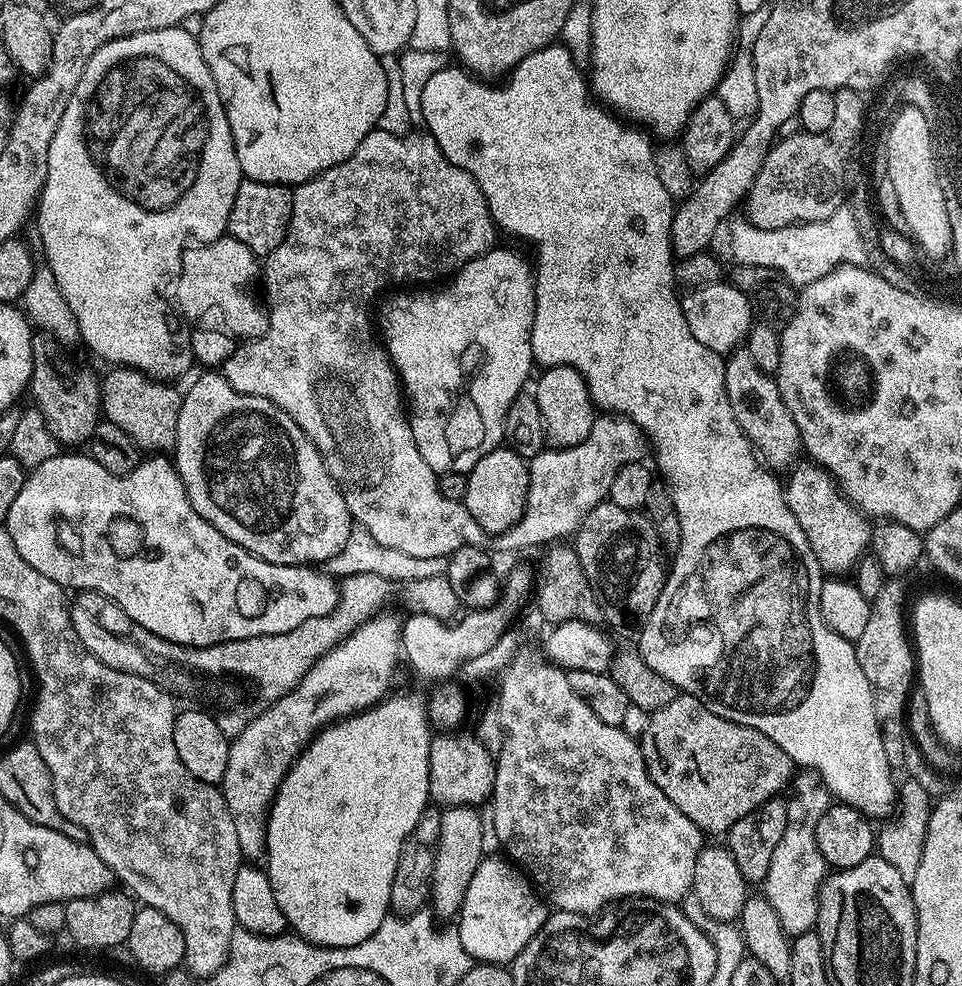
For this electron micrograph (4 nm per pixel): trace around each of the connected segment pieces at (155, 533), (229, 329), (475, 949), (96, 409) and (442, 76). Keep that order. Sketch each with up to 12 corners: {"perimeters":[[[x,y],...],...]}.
{"perimeters":[[[167,455],[25,475],[6,527],[65,590],[187,648],[340,601],[190,502]],[[227,234],[184,250],[174,281],[193,325],[244,342],[268,329],[258,257]],[[489,855],[458,913],[473,961],[507,965],[550,915],[527,875]],[[51,332],[32,338],[30,396],[60,446],[102,421],[100,380]],[[563,43],[423,127],[537,244],[533,361],[652,441],[639,655],[869,818],[820,563],[686,326],[649,133]]]}

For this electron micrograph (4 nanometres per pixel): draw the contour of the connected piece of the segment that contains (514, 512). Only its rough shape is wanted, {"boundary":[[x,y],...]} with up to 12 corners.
{"boundary":[[510,446],[467,473],[462,503],[485,534],[510,530],[528,501],[530,464]]}

